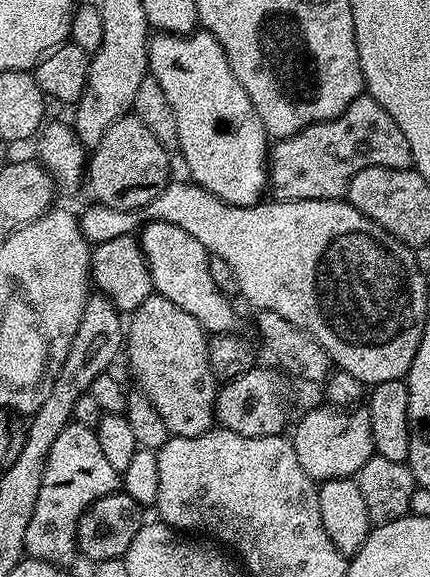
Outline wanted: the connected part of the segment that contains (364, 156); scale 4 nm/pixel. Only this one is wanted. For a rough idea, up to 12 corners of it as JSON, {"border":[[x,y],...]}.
{"border":[[366,95],[269,149],[276,201],[346,198],[365,167],[410,169]]}

